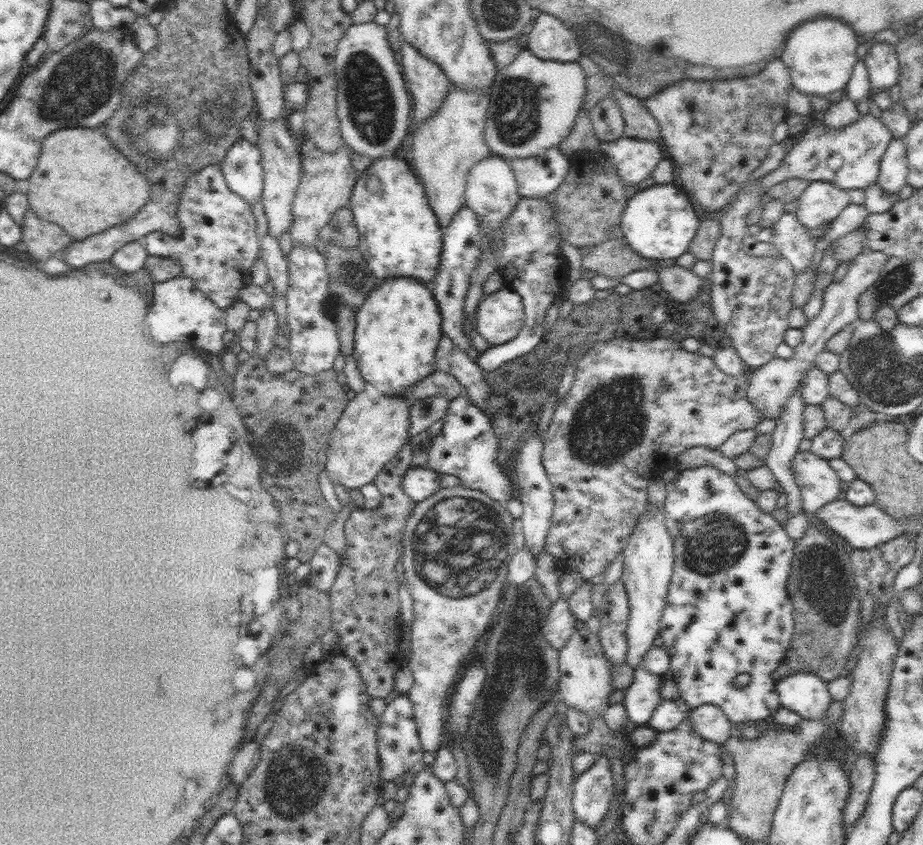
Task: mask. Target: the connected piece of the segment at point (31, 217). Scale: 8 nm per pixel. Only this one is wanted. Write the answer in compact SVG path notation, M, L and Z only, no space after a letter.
M29 208L25 214L23 237L27 251L33 260L45 261L51 256L59 255L62 248L74 242L74 238L65 233L57 224L52 222L36 222L36 214Z

